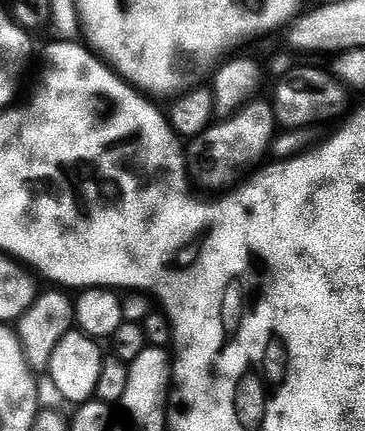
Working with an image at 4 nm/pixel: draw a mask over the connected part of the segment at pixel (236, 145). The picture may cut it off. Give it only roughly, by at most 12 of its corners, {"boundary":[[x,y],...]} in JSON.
{"boundary":[[254,98],[189,141],[204,187],[237,185],[269,153],[274,106]]}

